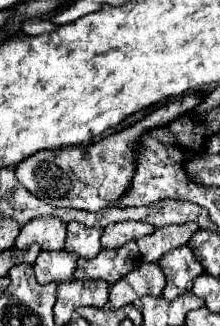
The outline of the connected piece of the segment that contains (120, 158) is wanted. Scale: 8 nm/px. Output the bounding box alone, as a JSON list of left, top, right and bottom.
[16,93,204,211]

